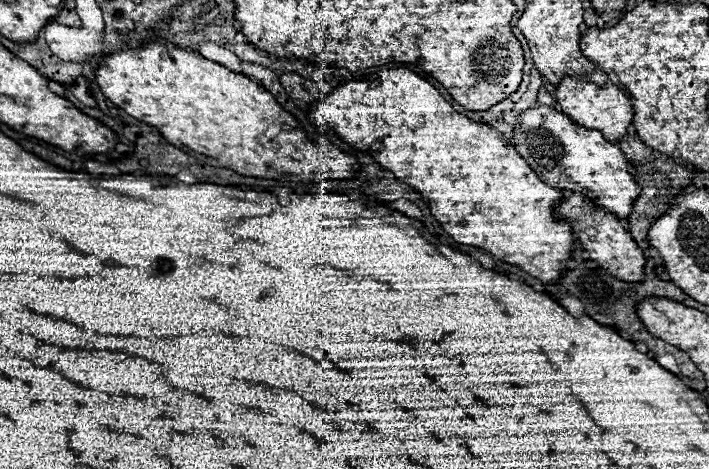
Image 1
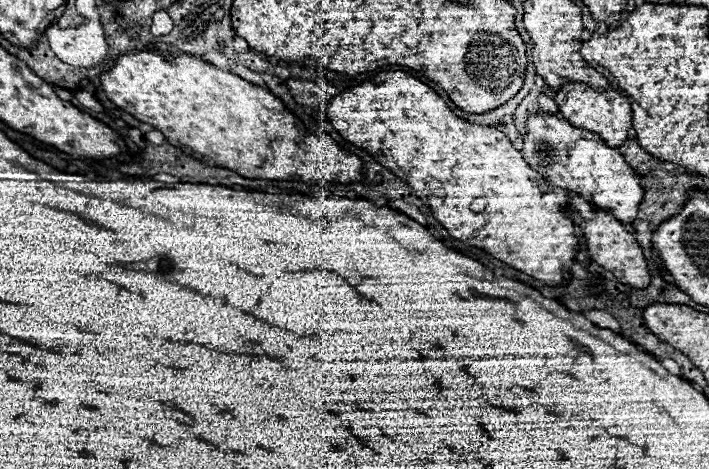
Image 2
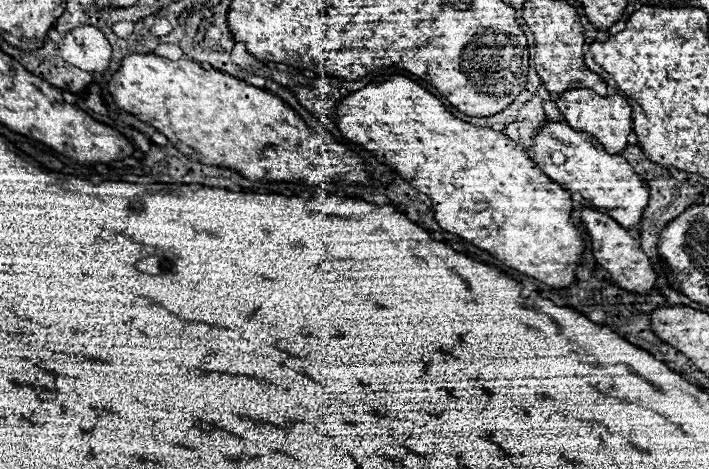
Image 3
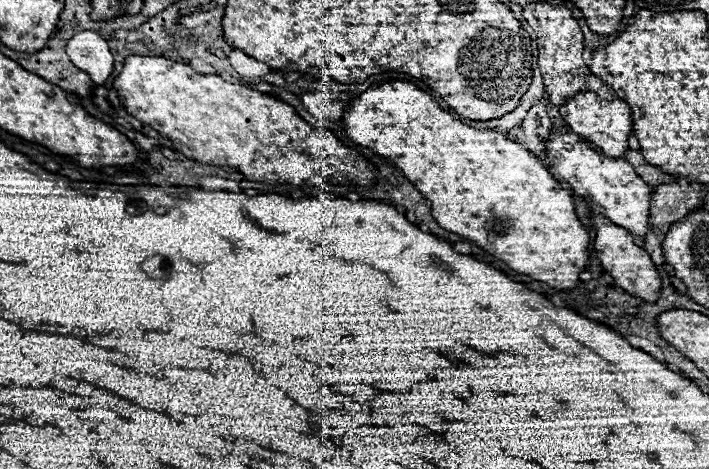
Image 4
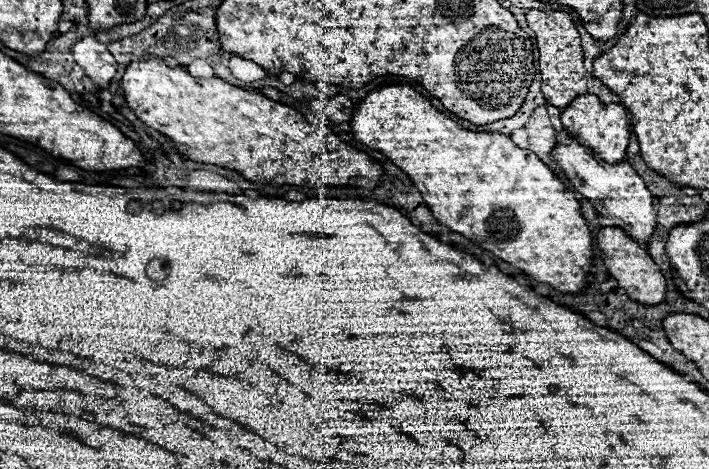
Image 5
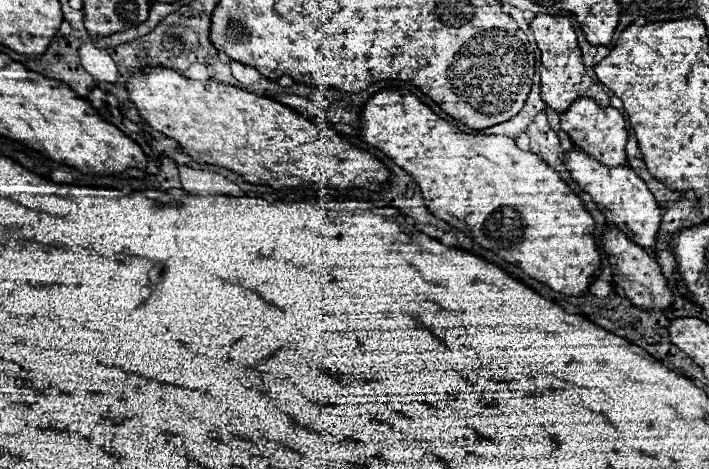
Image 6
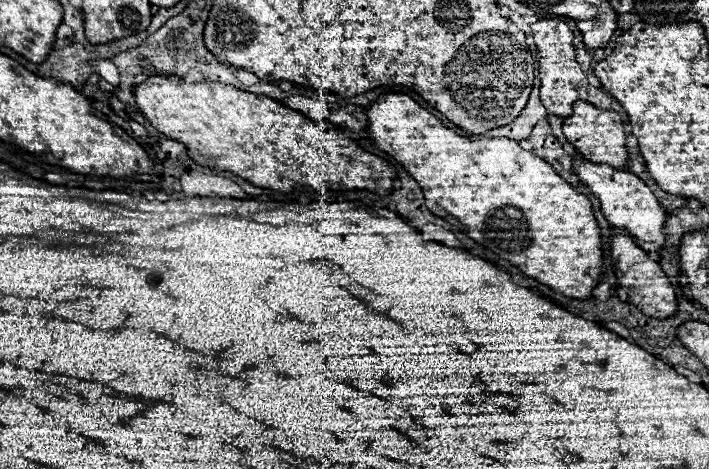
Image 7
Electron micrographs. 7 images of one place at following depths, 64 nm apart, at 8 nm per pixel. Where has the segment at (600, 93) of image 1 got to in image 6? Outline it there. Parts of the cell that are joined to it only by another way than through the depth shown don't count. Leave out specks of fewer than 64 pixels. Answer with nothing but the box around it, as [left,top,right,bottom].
[560,98,628,166]

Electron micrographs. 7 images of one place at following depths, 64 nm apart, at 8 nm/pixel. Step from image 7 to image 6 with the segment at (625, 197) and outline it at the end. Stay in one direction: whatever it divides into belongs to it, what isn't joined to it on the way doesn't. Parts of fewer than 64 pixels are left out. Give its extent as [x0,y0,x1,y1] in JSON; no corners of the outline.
[564,150,660,248]

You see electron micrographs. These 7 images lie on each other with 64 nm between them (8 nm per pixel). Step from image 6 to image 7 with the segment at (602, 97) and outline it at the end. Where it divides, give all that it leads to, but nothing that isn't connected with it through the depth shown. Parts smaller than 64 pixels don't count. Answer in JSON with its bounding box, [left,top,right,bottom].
[532,18,612,118]

